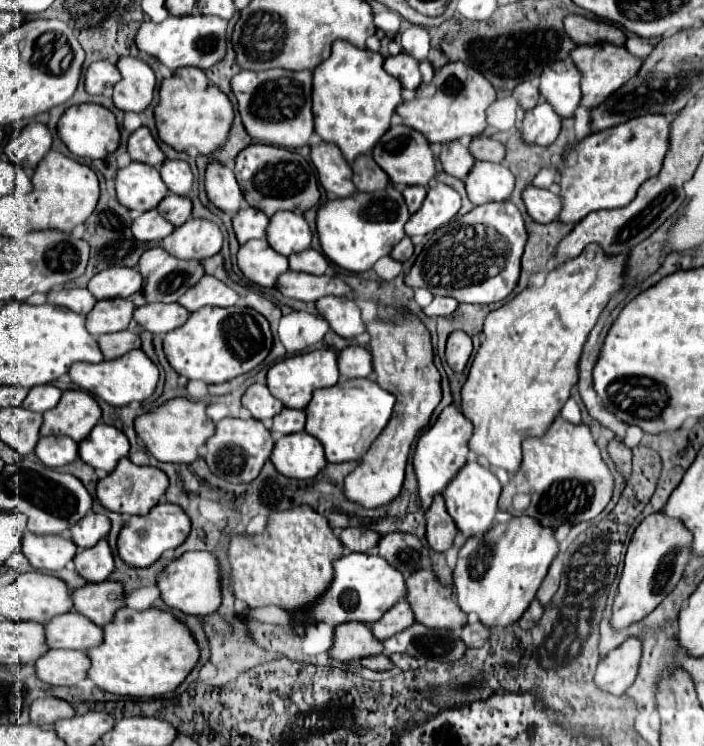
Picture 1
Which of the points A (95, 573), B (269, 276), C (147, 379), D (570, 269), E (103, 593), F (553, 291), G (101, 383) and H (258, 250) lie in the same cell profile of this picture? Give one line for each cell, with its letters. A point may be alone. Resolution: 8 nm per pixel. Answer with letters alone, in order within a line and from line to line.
A
B H
C G
D F
E

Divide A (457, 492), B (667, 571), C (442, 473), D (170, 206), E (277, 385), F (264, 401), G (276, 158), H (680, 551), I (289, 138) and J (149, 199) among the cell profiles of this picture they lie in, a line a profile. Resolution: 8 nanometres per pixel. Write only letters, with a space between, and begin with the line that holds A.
A
B H
C
D
E
F
G
I
J

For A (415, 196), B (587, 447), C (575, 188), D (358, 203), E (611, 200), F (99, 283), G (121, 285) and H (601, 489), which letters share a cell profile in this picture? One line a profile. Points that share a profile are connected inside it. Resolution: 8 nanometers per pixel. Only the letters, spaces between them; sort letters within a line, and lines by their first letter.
A
B H
C E
D
F G

